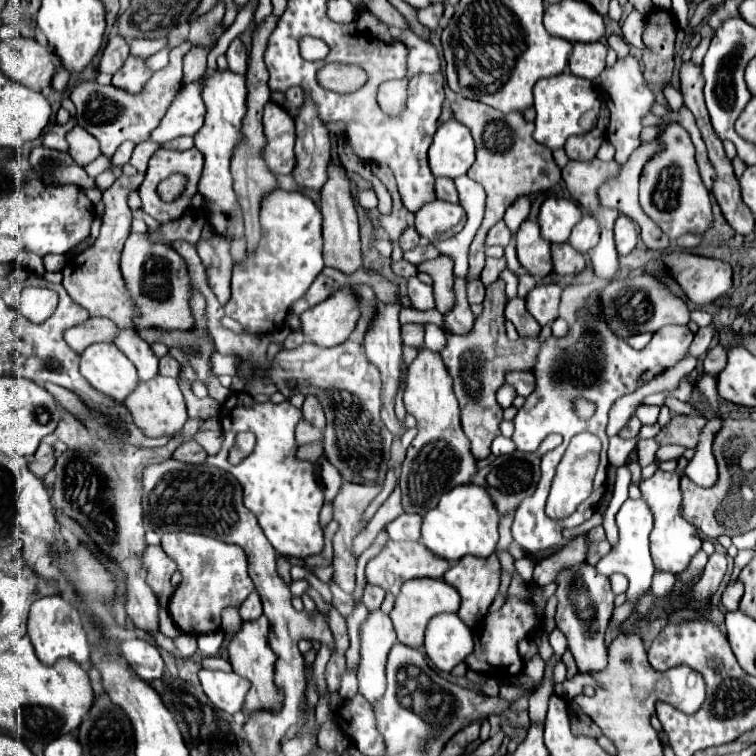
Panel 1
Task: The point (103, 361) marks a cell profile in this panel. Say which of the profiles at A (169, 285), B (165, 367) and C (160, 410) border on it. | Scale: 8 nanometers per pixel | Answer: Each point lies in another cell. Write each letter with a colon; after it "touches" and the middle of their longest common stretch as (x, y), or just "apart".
A: apart
B: apart
C: touches (130, 393)

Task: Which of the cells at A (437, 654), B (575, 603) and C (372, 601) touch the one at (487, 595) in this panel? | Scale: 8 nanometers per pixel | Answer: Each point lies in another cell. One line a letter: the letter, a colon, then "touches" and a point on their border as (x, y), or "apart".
A: touches (462, 621)
B: apart
C: apart

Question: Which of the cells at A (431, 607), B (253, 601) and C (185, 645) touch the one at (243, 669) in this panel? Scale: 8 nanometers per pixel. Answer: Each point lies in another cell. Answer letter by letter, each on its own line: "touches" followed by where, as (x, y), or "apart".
A: apart
B: touches (253, 618)
C: apart

